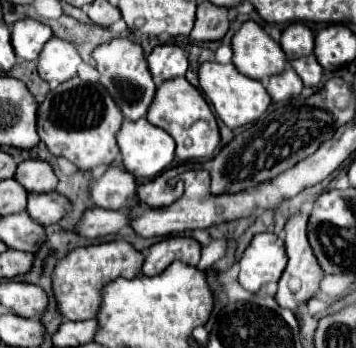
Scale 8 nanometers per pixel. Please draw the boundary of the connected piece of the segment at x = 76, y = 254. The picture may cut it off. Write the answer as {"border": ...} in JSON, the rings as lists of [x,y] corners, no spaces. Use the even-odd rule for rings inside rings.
{"border":[[[113,240],[105,244],[75,248],[63,260],[57,262],[53,272],[53,292],[59,302],[59,312],[67,320],[89,320],[99,312],[101,290],[115,278],[137,278],[141,274],[145,256],[125,240]]]}

